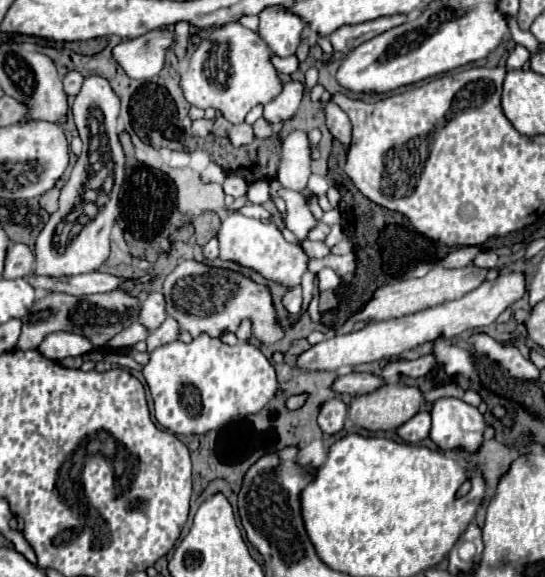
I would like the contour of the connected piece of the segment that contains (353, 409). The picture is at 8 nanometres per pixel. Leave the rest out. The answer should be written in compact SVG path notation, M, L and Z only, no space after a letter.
M385 383L371 395L357 395L349 405L349 419L369 431L391 431L421 409L419 387Z

